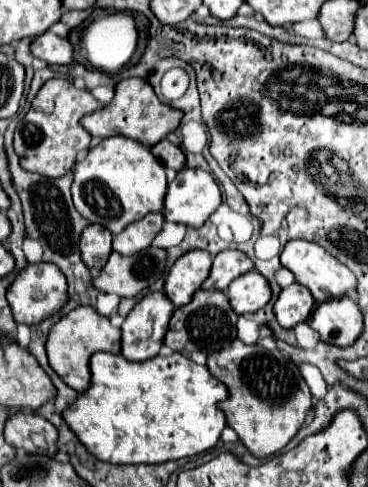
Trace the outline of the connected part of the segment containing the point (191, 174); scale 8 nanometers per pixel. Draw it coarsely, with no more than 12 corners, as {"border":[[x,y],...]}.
{"border":[[183,168],[163,216],[201,228],[221,206],[209,172]]}

